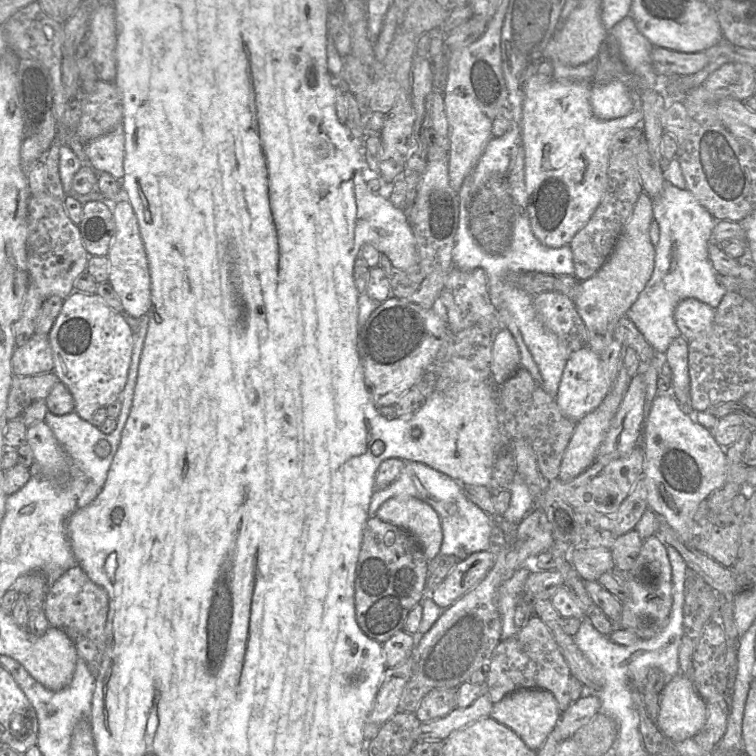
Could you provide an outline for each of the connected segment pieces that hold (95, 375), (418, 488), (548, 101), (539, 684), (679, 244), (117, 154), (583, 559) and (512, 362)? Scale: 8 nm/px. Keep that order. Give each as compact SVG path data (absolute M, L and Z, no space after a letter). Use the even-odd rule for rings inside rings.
M74 290L63 302L49 334L49 342L54 360L54 372L59 381L66 385L75 401L78 415L90 421L95 411L106 407L114 399L120 398L125 387L134 347L134 334L124 315L112 309L96 293Z
M405 462L397 479L383 489L375 489L368 508L368 516L376 515L380 506L396 496L411 496L428 503L439 515L442 528L442 543L439 553L428 563L427 576L432 573L443 555L453 555L458 559L479 552L489 551L491 518L471 502L463 491L463 485L446 474L421 462Z
M540 74L530 76L526 83L521 120L521 134L525 151L524 172L527 191L527 212L533 234L542 244L548 247L557 248L569 245L575 234L587 224L598 207L607 187L609 151L613 137L622 130L642 127L643 113L639 107L636 107L627 116L616 119L604 120L595 116L590 103L592 84L593 82L556 80L553 77Z
M532 615L514 636L501 640L494 649L486 680L487 693L495 704L519 689L543 689L553 694L560 712L564 712L572 703L569 679L569 667L551 632L539 617Z
M664 180L661 194L653 199L653 220L659 225L654 268L637 300L626 312L655 352L665 353L671 342L681 335L674 319L680 301L695 298L717 308L726 290L717 280L708 257L708 244L717 223L688 189L679 189Z
M122 126L86 143L89 165L97 173L108 173L120 180L124 176L125 135Z
M575 548L572 565L583 581L597 581L599 577L615 567L609 548Z
M501 328L493 341L490 380L499 387L518 367L520 353L517 343L509 330Z

